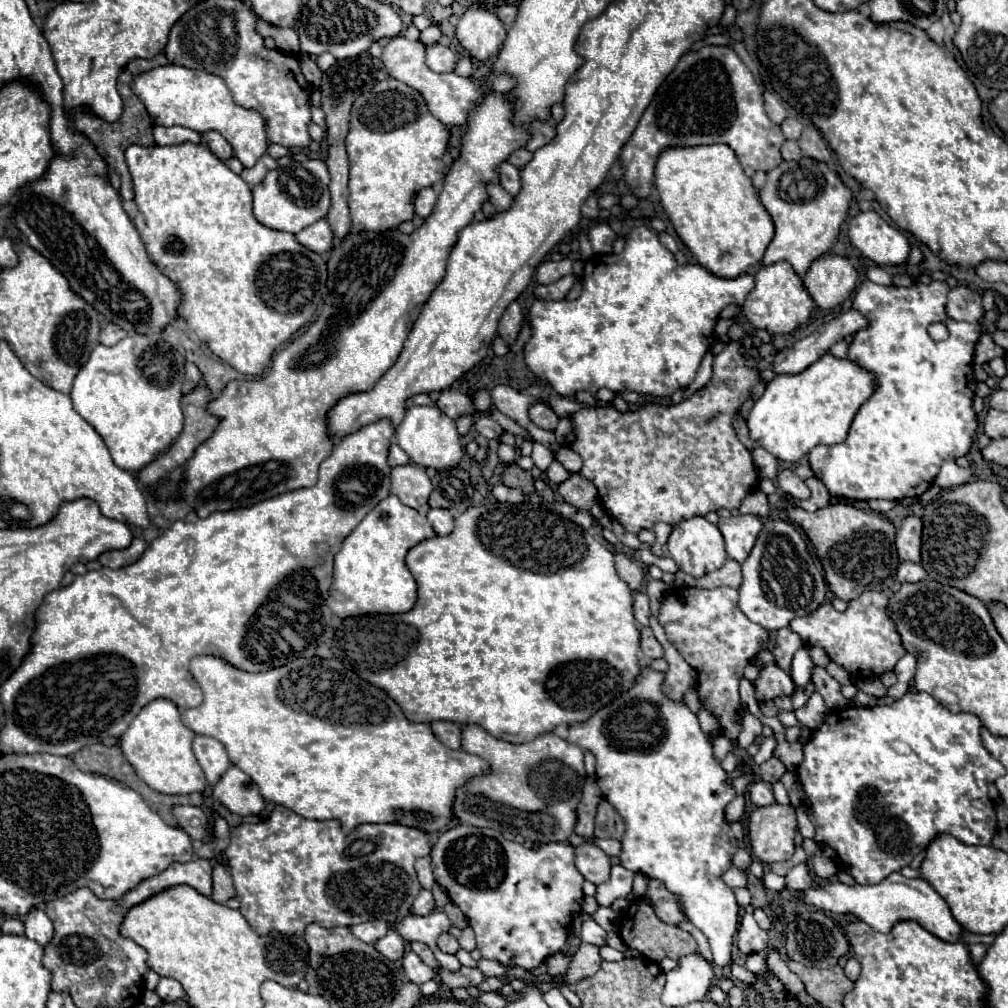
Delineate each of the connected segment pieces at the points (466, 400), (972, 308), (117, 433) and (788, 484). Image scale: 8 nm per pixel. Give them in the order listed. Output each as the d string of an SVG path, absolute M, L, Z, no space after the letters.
M442 390L436 406L452 420L456 420L456 416L464 416L464 412L472 412L472 398L458 392L458 390Z
M956 286L948 294L946 302L946 316L950 320L964 320L964 322L978 322L984 314L982 310L982 296L968 288L968 286Z
M134 334L120 340L116 346L98 344L92 350L88 362L76 374L74 388L70 392L74 408L102 436L114 462L122 470L128 472L142 470L178 438L182 430L182 410L180 410L182 376L178 374L184 374L184 356L158 334L152 336Z
M782 470L782 472L778 472L776 484L778 484L780 492L786 494L786 496L790 496L790 498L796 498L796 500L808 500L808 498L810 498L808 486L806 486L804 480L798 478L792 470Z

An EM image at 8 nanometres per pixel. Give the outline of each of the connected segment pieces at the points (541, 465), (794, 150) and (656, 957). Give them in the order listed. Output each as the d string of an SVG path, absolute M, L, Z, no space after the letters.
M533 441L531 458L535 466L537 466L541 471L546 472L555 457L554 452L550 449Z
M786 140L780 148L782 152L782 158L784 160L800 160L802 158L802 152L800 152L800 146L796 140Z
M634 900L630 904L630 908L624 912L622 922L620 922L620 938L624 940L624 944L630 950L640 952L642 956L650 958L652 962L660 962L662 958L672 958L672 960L680 960L686 954L692 954L698 950L696 940L688 934L678 930L676 926L664 924L656 912L652 912L652 906L646 900Z

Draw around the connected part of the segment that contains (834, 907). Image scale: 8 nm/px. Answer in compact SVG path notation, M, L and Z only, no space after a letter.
M894 872L874 886L862 886L862 884L846 886L842 882L822 882L822 886L814 884L810 890L802 892L802 896L808 904L820 910L838 912L838 914L854 914L856 918L860 918L862 922L866 922L878 932L890 932L892 924L896 924L898 920L914 920L924 930L928 930L930 934L934 934L936 938L944 942L960 942L962 926L956 922L948 904L942 900L942 896L924 878L910 880Z

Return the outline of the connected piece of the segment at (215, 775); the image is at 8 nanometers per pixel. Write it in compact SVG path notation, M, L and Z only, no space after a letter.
M194 736L194 742L192 742L192 750L194 750L194 756L198 760L198 764L202 766L206 778L210 784L216 784L218 778L228 770L230 766L230 760L228 760L228 754L224 750L224 746L216 740L216 738L210 738L210 736Z

